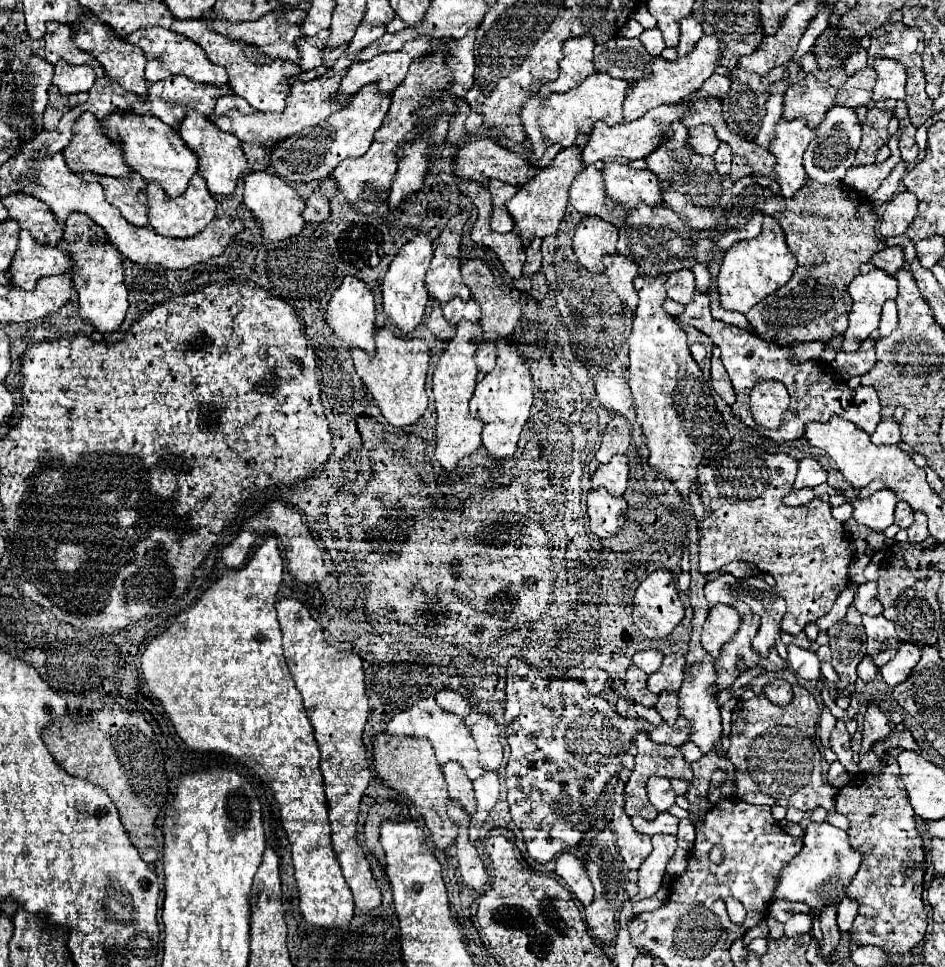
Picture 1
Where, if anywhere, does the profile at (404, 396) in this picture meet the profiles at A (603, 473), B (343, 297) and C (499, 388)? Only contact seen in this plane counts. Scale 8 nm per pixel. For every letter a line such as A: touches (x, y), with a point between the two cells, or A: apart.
A: apart
B: touches (365, 350)
C: apart

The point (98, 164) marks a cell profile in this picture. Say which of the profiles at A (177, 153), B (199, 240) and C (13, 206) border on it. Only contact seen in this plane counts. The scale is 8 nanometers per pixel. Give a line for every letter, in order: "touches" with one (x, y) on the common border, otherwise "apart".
A: touches (120, 142)
B: touches (68, 165)
C: apart

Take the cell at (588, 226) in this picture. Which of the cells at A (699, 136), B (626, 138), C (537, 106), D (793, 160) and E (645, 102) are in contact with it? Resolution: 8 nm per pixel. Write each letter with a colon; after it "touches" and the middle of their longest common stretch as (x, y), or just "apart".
A: apart
B: apart
C: apart
D: apart
E: apart

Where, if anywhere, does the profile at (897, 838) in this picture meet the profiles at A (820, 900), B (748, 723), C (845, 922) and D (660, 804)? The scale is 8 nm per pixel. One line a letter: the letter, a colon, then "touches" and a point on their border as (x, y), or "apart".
A: touches (859, 864)
B: touches (834, 799)
C: touches (858, 909)
D: apart

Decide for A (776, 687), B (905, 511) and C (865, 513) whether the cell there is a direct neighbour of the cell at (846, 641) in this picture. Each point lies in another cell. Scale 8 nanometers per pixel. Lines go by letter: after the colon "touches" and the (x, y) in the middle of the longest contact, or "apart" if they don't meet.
A: apart
B: apart
C: apart

